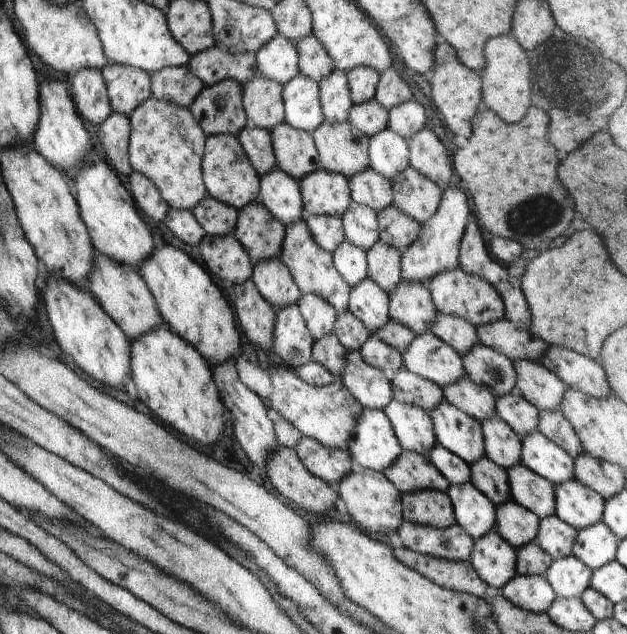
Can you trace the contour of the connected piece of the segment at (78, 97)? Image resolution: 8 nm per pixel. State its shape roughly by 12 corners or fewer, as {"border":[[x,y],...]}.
{"border":[[101,70],[71,79],[79,115],[101,125],[113,112]]}

